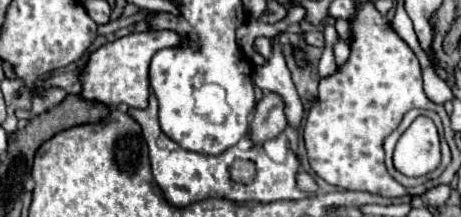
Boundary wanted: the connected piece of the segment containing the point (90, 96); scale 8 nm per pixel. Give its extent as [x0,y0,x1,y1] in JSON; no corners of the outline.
[81,30,183,108]

